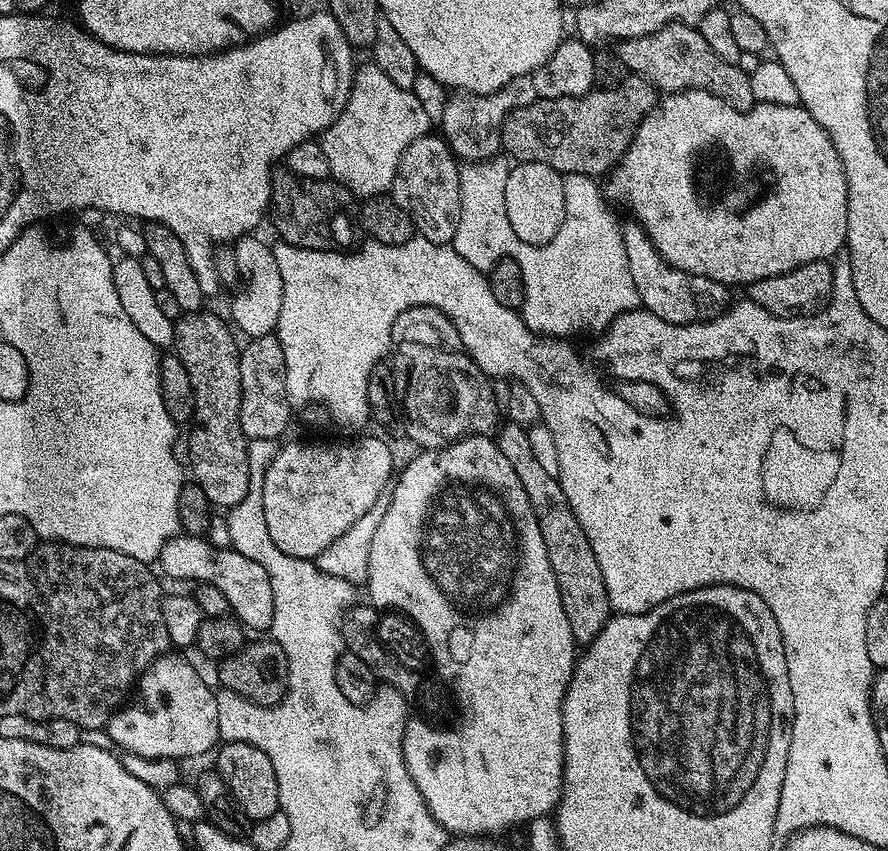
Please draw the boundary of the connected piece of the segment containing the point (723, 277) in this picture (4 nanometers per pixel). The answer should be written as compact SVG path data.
M677 92L665 95L640 121L628 148L618 160L615 172L616 184L636 215L635 223L652 240L652 245L659 250L661 256L673 268L680 268L693 276L717 280L725 286L747 286L756 280L789 272L815 260L828 260L845 247L848 238L848 183L844 177L844 167L826 130L802 106L757 103L749 112L739 112L709 92Z

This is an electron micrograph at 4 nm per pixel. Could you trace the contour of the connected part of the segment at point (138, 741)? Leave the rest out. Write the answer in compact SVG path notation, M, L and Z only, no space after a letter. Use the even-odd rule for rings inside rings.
M160 656L153 664L151 661L139 677L135 696L136 701L132 705L129 703L121 707L106 725L117 749L125 748L125 753L144 756L147 759L180 762L183 756L200 756L203 752L211 753L217 747L221 739L219 736L222 736L217 693L214 688L212 692L211 686L196 673L196 668L190 661L183 660L180 656Z

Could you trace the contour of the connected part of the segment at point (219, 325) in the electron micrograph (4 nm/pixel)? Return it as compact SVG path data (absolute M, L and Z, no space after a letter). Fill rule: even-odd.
M184 312L175 321L174 355L186 366L190 386L194 386L196 414L188 436L188 460L192 463L195 483L202 486L209 502L231 510L246 496L248 481L248 447L250 441L240 425L240 349L232 337L229 321L212 312Z

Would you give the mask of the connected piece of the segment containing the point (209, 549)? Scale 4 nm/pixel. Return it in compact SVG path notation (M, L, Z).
M175 534L168 537L160 551L159 567L164 567L168 576L181 576L191 582L207 582L218 586L218 590L226 594L229 609L234 610L244 625L254 630L269 631L275 610L275 594L272 592L272 582L268 579L268 571L246 558L242 552L228 546L216 549L204 539L208 538L200 534Z

